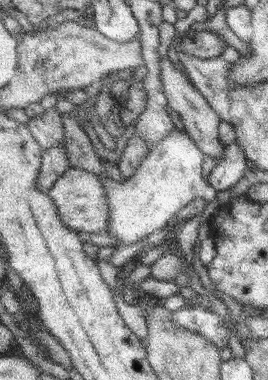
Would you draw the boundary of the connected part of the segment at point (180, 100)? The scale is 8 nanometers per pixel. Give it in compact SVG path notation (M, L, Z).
M167 56L166 59L161 58L161 68L163 68L163 84L165 84L165 94L170 101L170 107L173 108L181 116L181 121L186 132L195 141L197 146L204 153L204 156L210 156L221 161L224 157L224 145L219 139L217 128L220 119L218 115L209 107L205 98L195 89L195 86L189 83L187 76L173 64L173 60Z

